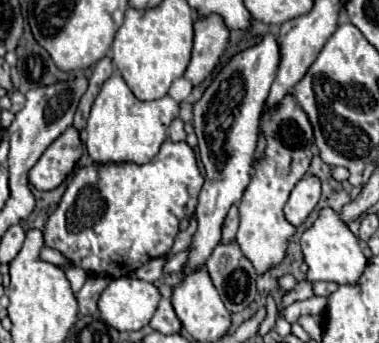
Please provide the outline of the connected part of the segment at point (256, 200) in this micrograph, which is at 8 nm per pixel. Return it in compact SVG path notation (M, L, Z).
M287 94L275 108L263 108L259 130L267 146L263 154L257 160L253 160L253 174L239 202L241 224L237 230L237 242L243 254L247 254L247 258L253 262L255 270L263 274L267 268L279 264L285 258L287 240L295 232L295 226L287 222L283 206L293 186L309 170L315 142L311 122L291 94Z

